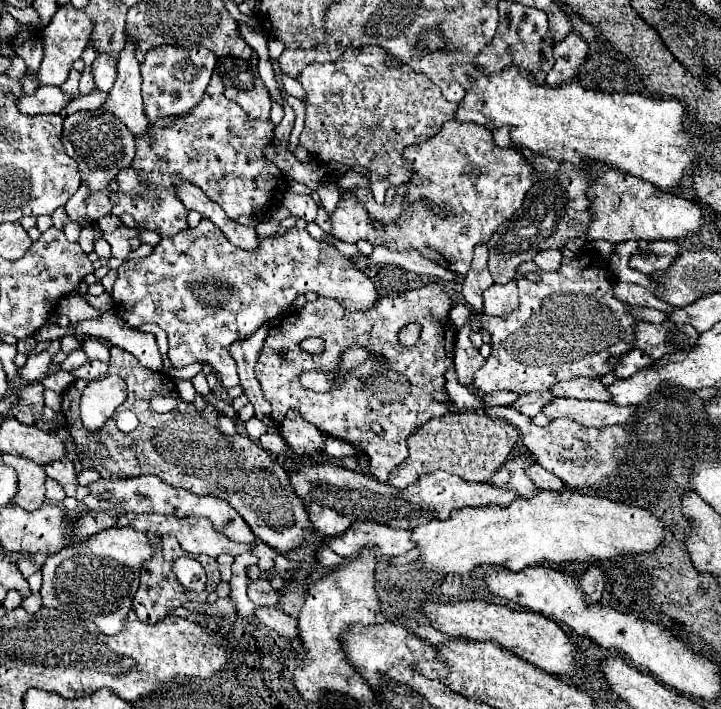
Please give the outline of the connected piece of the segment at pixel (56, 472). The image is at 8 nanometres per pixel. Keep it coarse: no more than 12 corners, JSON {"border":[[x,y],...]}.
{"border":[[68,460],[44,466],[48,478],[74,496],[76,470]]}

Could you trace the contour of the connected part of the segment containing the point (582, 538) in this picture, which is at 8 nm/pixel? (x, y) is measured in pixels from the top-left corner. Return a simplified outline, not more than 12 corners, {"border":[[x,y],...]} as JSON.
{"border":[[538,492],[412,530],[442,584],[482,566],[644,554],[644,508]]}

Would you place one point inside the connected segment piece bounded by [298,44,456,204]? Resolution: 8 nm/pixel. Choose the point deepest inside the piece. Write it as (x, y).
(358, 111)

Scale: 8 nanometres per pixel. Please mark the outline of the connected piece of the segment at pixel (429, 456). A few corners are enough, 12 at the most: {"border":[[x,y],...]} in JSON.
{"border":[[480,412],[416,428],[390,486],[436,470],[488,482],[520,432]]}

